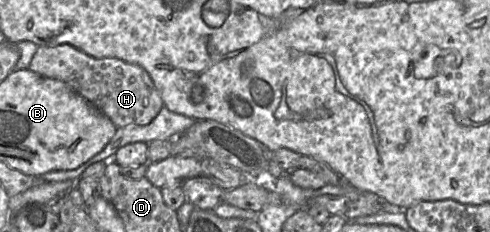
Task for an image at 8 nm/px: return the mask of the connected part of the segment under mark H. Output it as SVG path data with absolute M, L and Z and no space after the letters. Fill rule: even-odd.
M69 44L39 46L28 68L42 77L66 83L105 114L116 127L147 125L163 107L161 95L144 68L117 58L97 59Z

